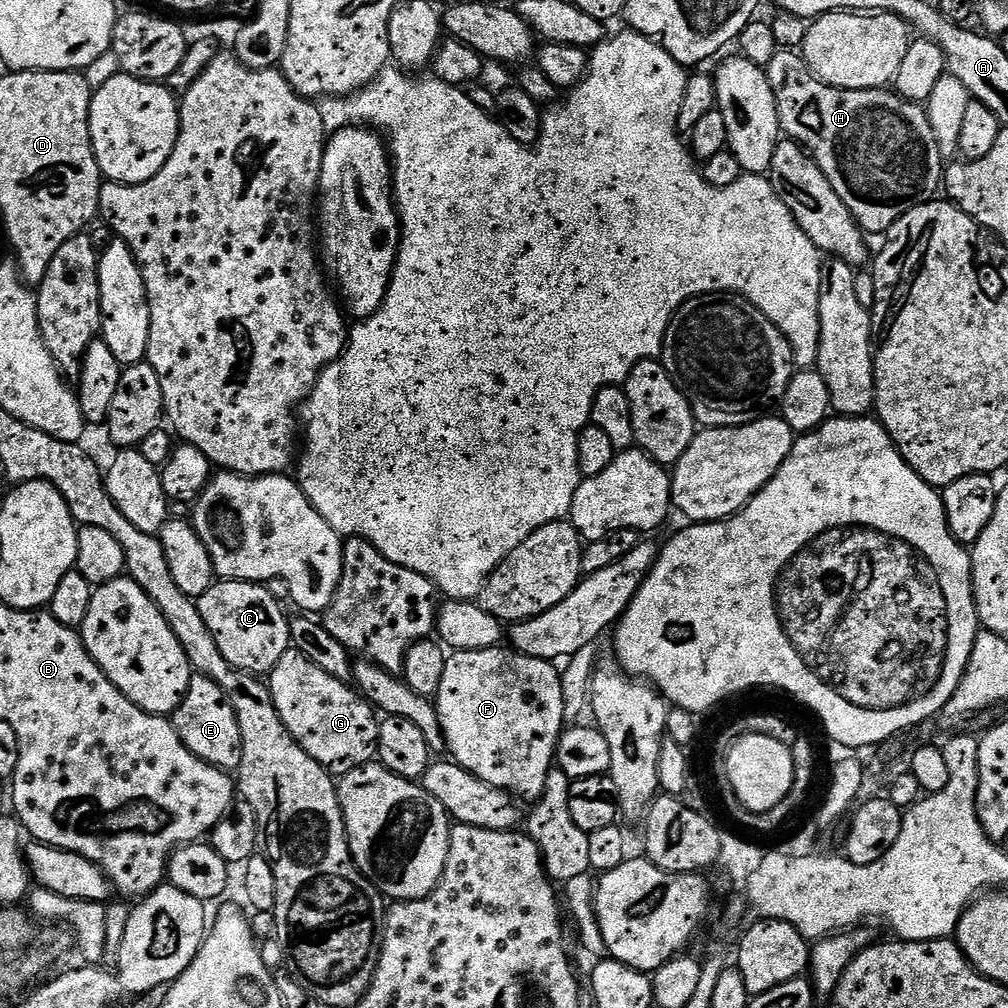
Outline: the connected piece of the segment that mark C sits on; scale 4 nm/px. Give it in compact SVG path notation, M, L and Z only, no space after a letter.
M217 579L196 605L214 642L218 642L218 650L222 650L222 658L232 668L249 674L268 674L278 658L288 652L292 643L290 616L284 613L285 605L272 597L263 583Z

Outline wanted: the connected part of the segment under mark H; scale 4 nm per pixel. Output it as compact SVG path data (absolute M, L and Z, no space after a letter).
M796 50L777 51L766 73L776 95L783 135L796 141L816 161L830 186L834 186L834 194L842 198L865 233L887 233L888 227L898 222L898 218L919 204L937 199L942 188L946 160L940 154L939 142L935 140L928 113L921 105L903 100L887 87L850 90L824 84L812 75L803 55Z

